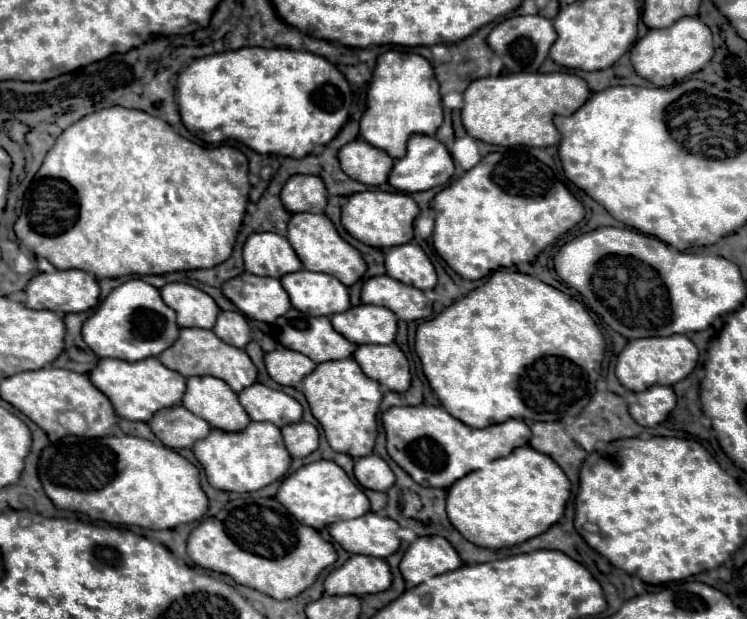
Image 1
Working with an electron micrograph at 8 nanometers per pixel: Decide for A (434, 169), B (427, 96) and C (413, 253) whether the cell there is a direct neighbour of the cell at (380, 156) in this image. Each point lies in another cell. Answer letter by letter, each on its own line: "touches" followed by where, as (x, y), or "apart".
A: touches (391, 170)
B: touches (377, 148)
C: apart

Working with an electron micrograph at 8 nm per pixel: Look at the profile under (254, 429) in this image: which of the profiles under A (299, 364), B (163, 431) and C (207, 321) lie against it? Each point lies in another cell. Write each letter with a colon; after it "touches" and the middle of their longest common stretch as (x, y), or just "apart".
A: apart
B: touches (201, 438)
C: apart

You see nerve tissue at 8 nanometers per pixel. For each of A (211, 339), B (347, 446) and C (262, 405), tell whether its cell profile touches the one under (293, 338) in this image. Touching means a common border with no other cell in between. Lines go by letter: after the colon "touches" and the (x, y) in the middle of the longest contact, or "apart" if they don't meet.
A: apart
B: touches (333, 360)
C: apart

